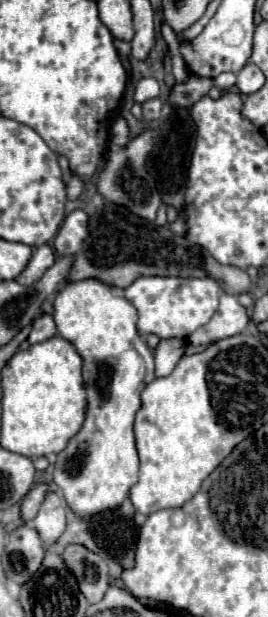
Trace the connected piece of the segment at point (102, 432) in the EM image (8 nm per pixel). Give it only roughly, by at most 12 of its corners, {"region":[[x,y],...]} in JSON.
{"region":[[96,279],[54,321],[84,359],[88,409],[54,483],[80,519],[138,481],[134,417],[156,377],[136,309]]}

